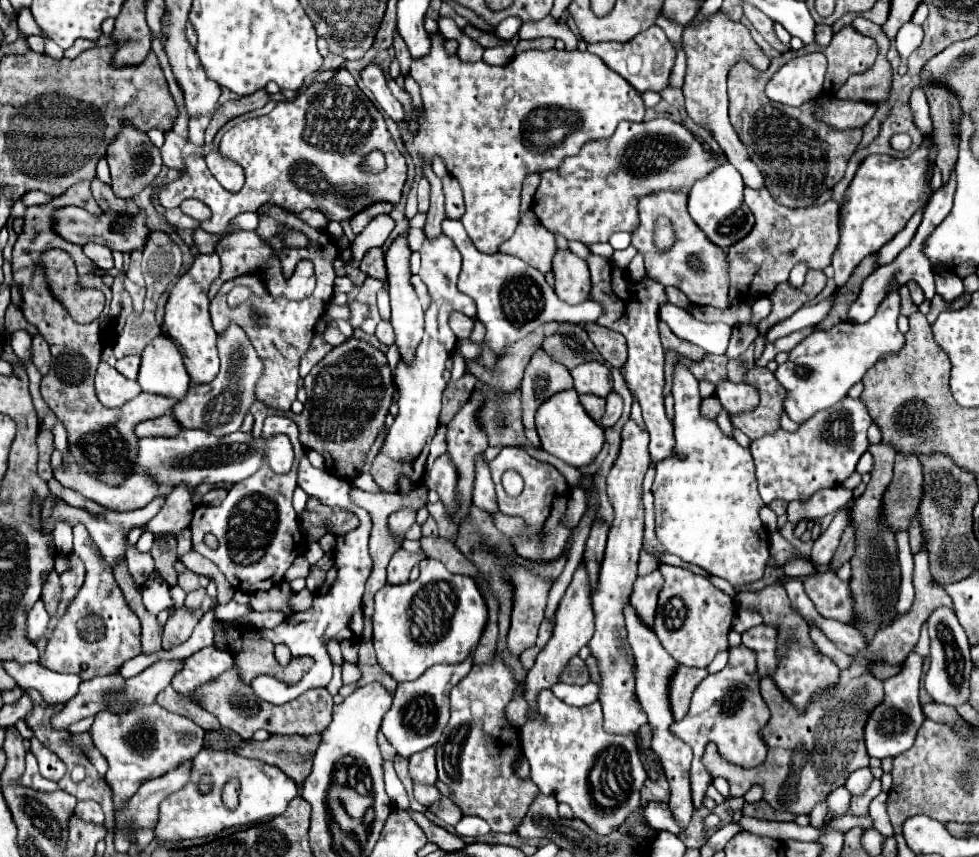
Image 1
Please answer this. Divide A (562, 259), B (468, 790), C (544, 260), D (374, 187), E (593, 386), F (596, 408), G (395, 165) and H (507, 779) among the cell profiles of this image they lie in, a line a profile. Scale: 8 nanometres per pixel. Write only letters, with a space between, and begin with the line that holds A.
A
B H
C
D G
E
F

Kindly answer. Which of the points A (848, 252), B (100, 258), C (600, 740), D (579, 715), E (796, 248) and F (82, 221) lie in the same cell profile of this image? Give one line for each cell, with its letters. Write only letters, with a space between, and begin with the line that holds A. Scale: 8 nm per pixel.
A
B
C D
E
F

